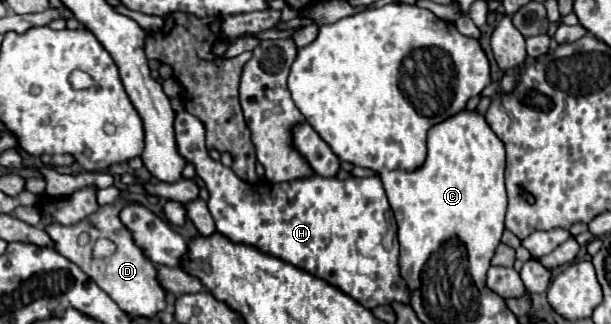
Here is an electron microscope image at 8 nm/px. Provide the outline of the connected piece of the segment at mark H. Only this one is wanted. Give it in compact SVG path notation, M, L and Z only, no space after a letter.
M179 112L175 118L175 142L179 154L185 162L195 166L195 174L205 182L209 190L209 212L215 220L217 232L227 236L231 242L241 242L259 248L265 254L277 256L313 276L319 276L333 284L335 288L349 294L365 308L375 308L379 304L391 304L393 300L407 304L409 290L399 276L399 244L397 244L397 226L393 210L387 202L385 190L377 176L369 178L323 178L323 176L309 176L299 178L293 182L259 182L247 184L243 182L231 168L215 162L207 148L205 148L205 128L203 124L189 112Z

